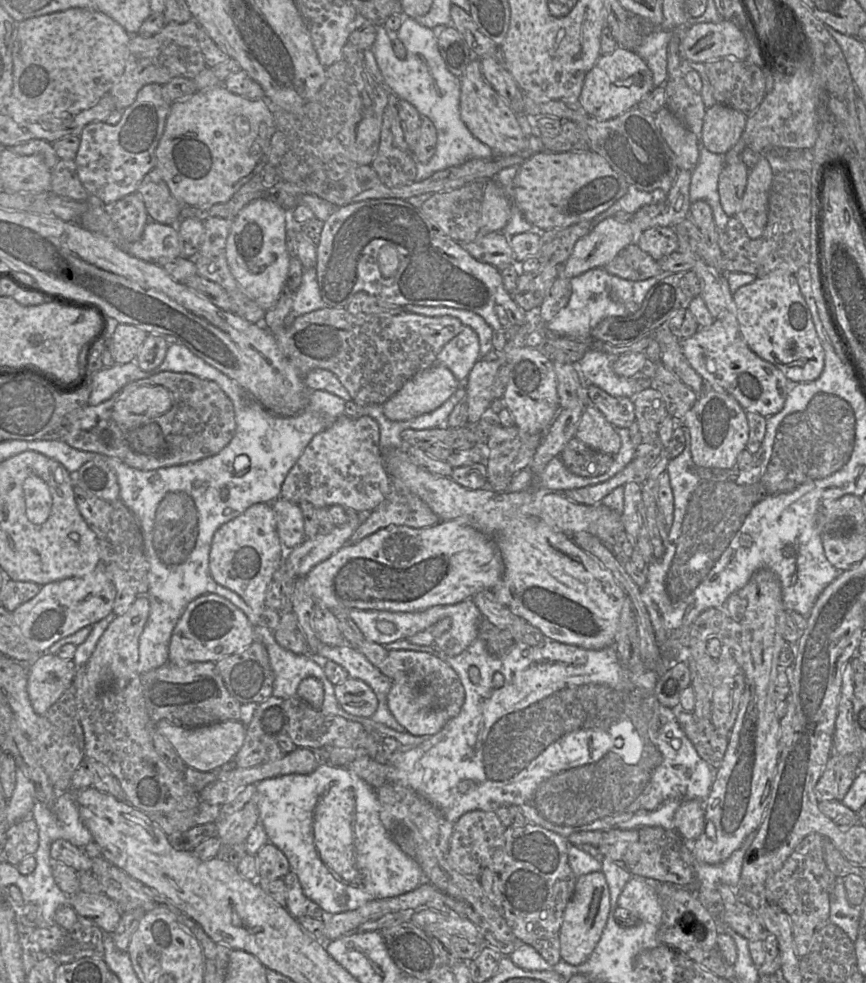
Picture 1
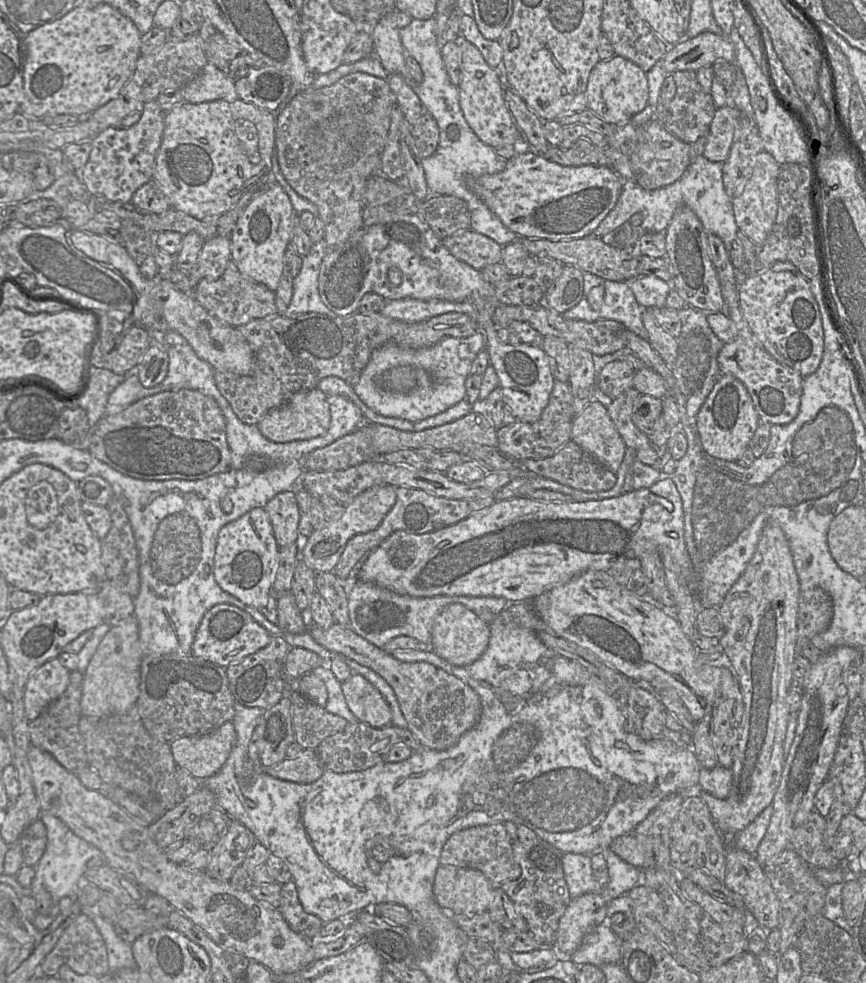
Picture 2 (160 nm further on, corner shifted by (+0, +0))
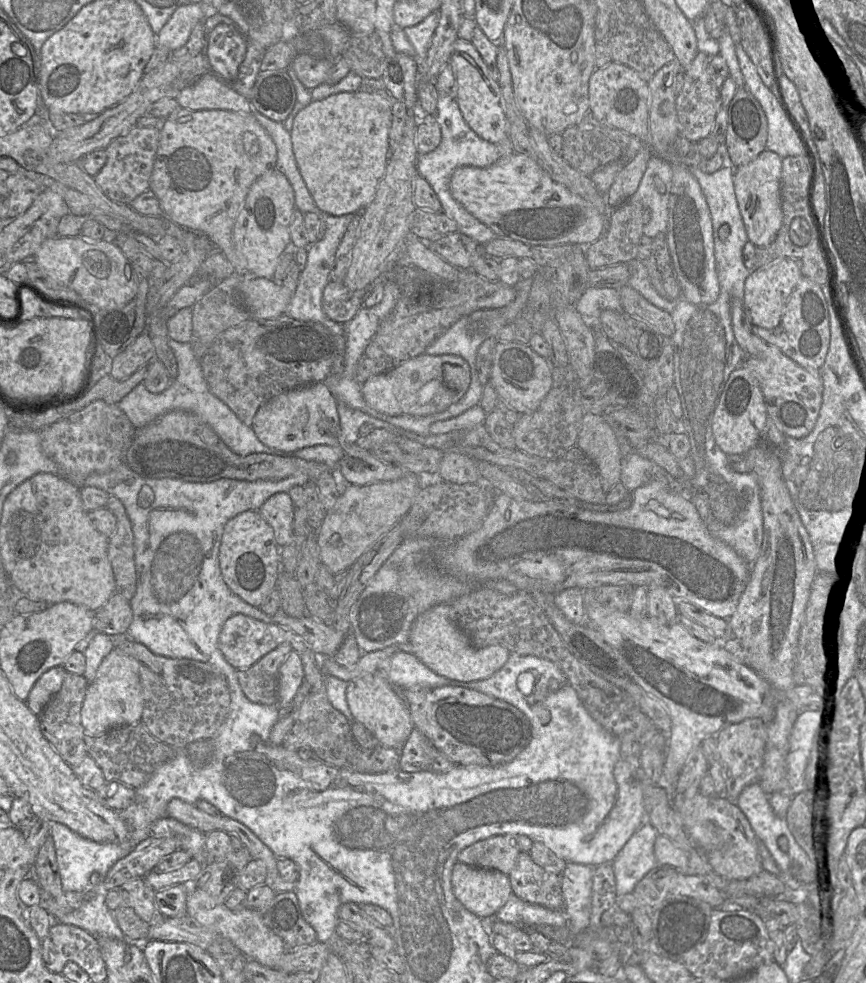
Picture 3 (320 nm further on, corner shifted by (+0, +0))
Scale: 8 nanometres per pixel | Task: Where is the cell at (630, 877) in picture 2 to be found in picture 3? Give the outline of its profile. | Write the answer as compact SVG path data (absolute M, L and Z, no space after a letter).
M645 820L613 860L617 895L632 893L637 883L658 866L654 854L657 836L655 827Z

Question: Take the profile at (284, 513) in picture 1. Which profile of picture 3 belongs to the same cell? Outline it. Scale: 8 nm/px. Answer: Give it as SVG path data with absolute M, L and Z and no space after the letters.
M288 492L272 495L260 507L261 516L274 531L279 548L291 543L294 533L294 504Z

